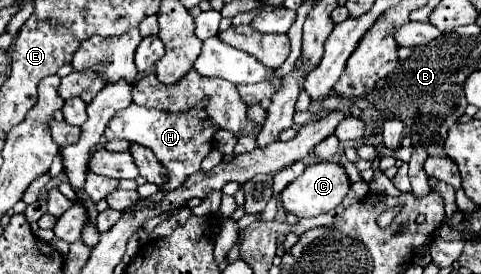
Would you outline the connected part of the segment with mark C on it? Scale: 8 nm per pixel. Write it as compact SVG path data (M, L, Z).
M322 161L322 163L312 163L306 167L306 171L292 181L284 191L282 191L282 205L286 211L294 213L296 217L316 217L322 215L334 207L338 207L342 203L342 199L348 195L350 191L350 179L344 171L344 167L340 167L338 163L330 163L330 161Z

